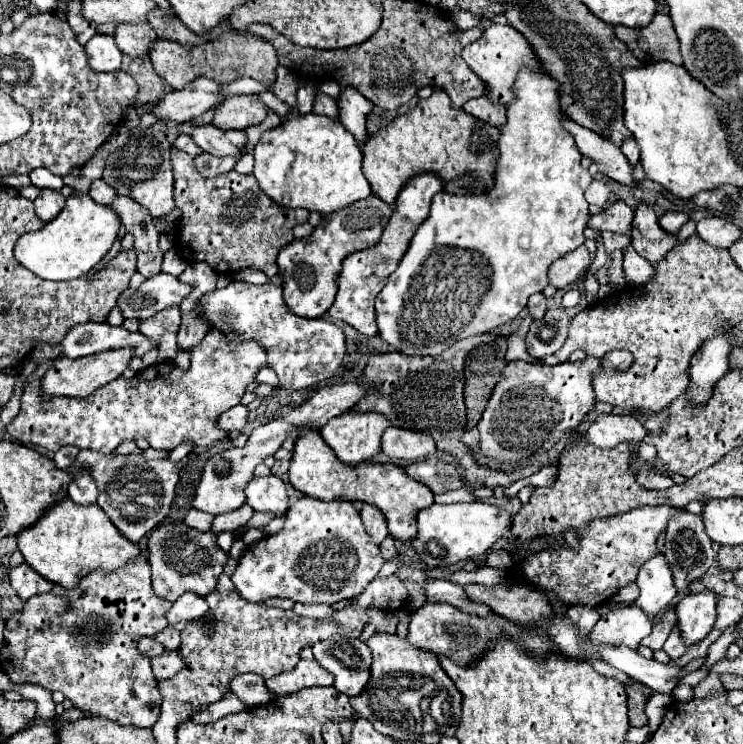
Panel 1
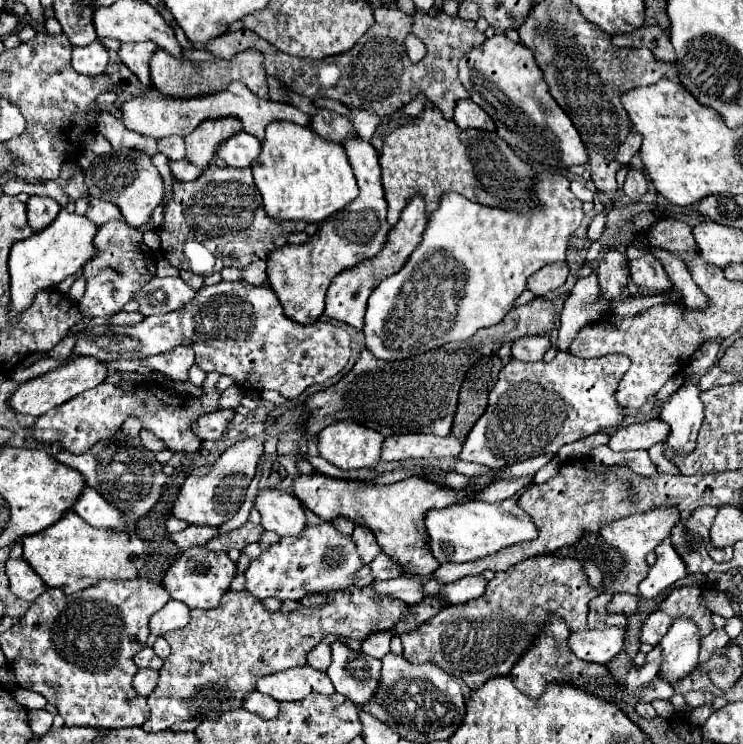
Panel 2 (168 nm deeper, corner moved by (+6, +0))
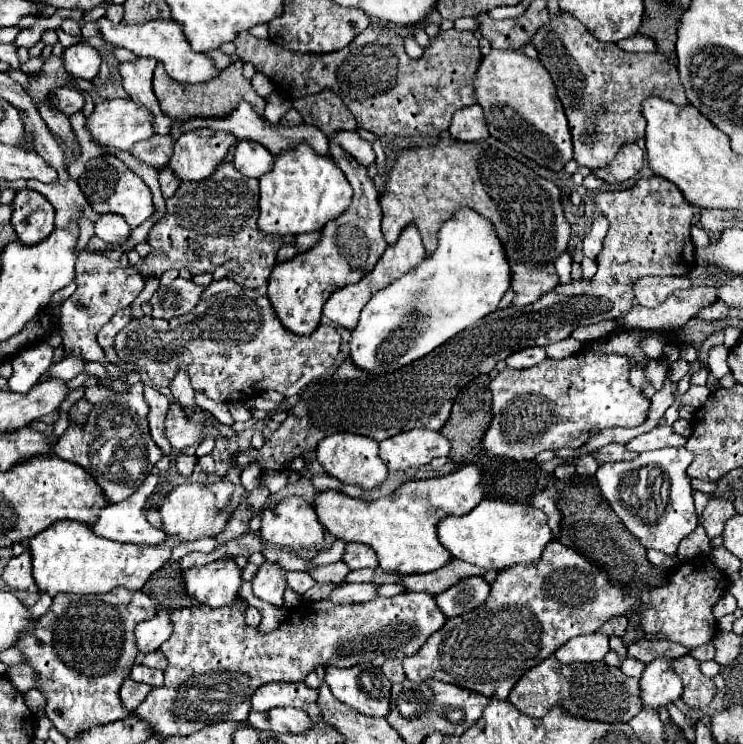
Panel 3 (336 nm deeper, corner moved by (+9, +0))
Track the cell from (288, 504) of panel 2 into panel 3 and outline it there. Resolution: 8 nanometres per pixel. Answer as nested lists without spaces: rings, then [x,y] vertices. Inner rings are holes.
[[[291,496],[281,500],[279,506],[267,508],[261,512],[261,538],[267,544],[273,544],[277,548],[289,550],[289,552],[301,552],[301,550],[321,550],[325,544],[325,530],[315,514],[315,508],[305,502],[299,496]]]

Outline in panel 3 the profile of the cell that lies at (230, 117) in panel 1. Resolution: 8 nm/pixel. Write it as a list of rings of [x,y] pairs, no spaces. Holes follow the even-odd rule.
[[[209,128],[185,132],[177,138],[173,158],[167,166],[177,172],[181,182],[205,180],[223,162],[233,142],[235,136],[229,132],[215,132]]]

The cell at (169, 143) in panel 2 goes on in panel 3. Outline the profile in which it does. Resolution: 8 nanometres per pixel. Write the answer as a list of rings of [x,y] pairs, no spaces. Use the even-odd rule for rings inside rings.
[[[153,136],[137,142],[129,152],[133,158],[149,166],[165,166],[173,154],[173,142],[173,136]]]

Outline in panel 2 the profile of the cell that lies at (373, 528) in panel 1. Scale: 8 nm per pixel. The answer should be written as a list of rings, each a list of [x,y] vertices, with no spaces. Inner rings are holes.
[[[356,526],[352,538],[354,538],[356,546],[358,546],[358,554],[360,554],[362,562],[370,564],[374,560],[374,556],[380,552],[380,546],[378,546],[376,536],[372,534],[372,530],[368,530],[364,526]]]

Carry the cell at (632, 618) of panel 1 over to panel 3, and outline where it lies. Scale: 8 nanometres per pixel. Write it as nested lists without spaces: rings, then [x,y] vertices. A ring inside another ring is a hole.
[[[589,634],[589,636],[575,636],[563,646],[555,650],[555,658],[561,664],[573,664],[573,662],[595,662],[603,660],[603,656],[609,652],[609,636],[605,634]]]

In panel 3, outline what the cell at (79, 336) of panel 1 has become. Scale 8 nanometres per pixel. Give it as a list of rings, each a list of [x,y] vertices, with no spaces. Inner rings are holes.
[[[229,278],[211,282],[205,288],[197,308],[193,308],[189,314],[171,320],[143,316],[139,320],[131,320],[115,336],[115,350],[119,358],[145,368],[157,388],[171,386],[175,374],[183,370],[189,374],[191,386],[215,402],[247,402],[265,390],[277,390],[285,398],[295,396],[333,366],[339,354],[339,346],[341,336],[331,326],[319,326],[311,336],[297,336],[285,330],[275,316],[267,296],[259,296],[257,290],[245,290]]]

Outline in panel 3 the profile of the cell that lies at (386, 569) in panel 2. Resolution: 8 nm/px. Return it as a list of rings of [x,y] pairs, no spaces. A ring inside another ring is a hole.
[[[355,570],[355,572],[349,572],[347,574],[347,582],[371,582],[373,580],[373,572],[375,570]]]

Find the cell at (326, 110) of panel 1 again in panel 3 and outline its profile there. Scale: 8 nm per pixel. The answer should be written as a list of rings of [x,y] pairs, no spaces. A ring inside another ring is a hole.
[[[335,132],[329,138],[333,138],[339,146],[343,146],[365,168],[369,168],[375,162],[373,146],[367,140],[363,140],[357,132]]]

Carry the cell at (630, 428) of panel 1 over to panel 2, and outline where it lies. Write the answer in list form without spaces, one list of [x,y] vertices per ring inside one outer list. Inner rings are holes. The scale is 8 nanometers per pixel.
[[[662,420],[636,422],[630,426],[620,426],[610,434],[608,446],[612,450],[648,450],[656,442],[670,434],[670,426]]]

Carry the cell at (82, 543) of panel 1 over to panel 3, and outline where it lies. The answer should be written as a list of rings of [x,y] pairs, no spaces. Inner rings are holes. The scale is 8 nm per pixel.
[[[61,520],[41,534],[33,536],[29,540],[29,550],[33,558],[33,578],[39,588],[39,592],[49,594],[51,598],[59,592],[71,592],[71,594],[107,594],[113,588],[127,588],[127,590],[141,590],[143,584],[149,580],[153,572],[157,572],[167,558],[171,556],[173,546],[179,544],[177,538],[167,536],[167,540],[161,546],[137,546],[137,544],[119,544],[113,540],[105,540],[101,536],[95,536],[93,530],[81,522],[73,520]]]

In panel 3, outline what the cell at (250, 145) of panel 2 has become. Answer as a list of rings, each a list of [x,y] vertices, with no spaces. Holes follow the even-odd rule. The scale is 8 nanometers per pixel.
[[[243,140],[237,146],[233,164],[243,176],[259,180],[263,174],[267,174],[273,168],[271,166],[273,160],[275,160],[275,156],[269,150],[265,150],[265,146],[257,144],[257,142]]]

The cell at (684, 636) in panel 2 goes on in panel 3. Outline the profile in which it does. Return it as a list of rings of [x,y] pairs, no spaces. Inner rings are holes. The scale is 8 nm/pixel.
[[[659,658],[645,666],[645,672],[639,678],[639,696],[643,702],[643,708],[659,710],[667,708],[671,702],[675,702],[681,696],[683,682],[681,678],[671,670],[669,658]]]

